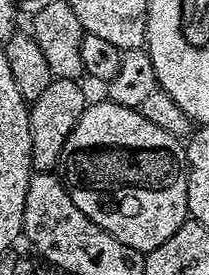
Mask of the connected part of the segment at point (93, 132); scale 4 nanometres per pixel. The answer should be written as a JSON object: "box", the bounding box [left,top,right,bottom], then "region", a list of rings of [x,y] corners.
{"box":[59,99,190,253],"region":[[[108,99],[94,105],[93,102],[86,104],[83,115],[79,115],[79,123],[75,123],[71,135],[67,135],[59,173],[68,186],[71,203],[75,203],[87,219],[115,235],[119,243],[127,243],[127,247],[135,247],[135,251],[140,253],[155,251],[155,247],[171,239],[171,235],[175,235],[190,216],[185,145],[175,135],[167,135],[163,127],[155,127],[155,123],[144,117],[140,109],[123,107]]]}

